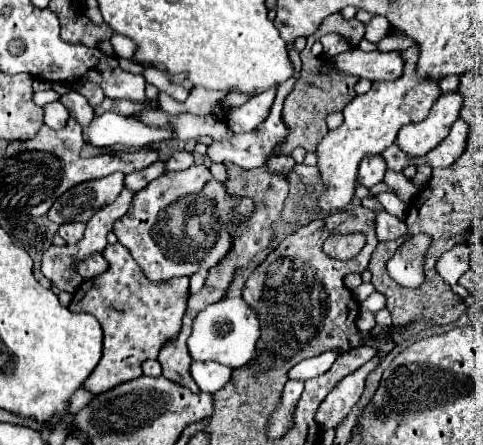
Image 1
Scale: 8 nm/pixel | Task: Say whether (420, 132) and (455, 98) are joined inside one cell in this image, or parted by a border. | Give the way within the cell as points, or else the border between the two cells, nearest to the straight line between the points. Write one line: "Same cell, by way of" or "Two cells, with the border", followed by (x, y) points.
Same cell, by way of (440, 113)

